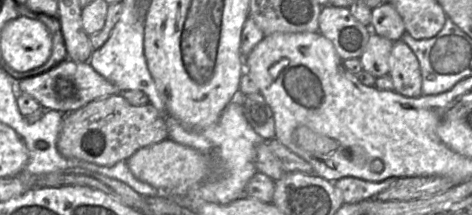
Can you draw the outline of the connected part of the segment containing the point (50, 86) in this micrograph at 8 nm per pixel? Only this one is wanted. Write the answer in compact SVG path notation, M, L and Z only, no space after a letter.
M67 58L46 72L21 79L17 86L17 93L20 92L32 96L43 109L64 113L79 109L94 100L118 94L119 89L97 73L89 62L78 63Z

